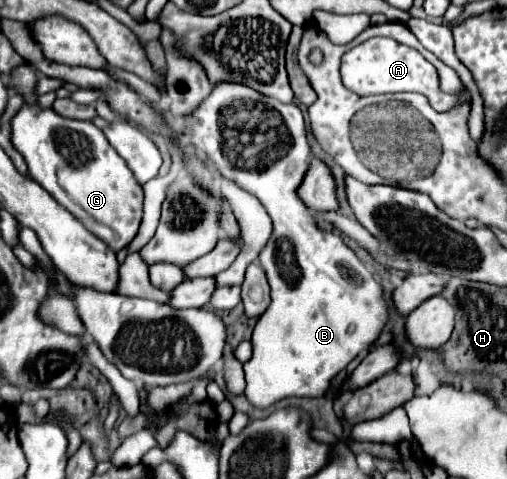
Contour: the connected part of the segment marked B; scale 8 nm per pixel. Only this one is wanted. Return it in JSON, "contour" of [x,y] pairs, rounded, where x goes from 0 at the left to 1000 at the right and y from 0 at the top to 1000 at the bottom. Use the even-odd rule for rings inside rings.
{"contour":[[[428,171],[412,205],[361,251],[361,280],[377,301],[424,338],[444,372],[507,409],[538,459],[538,489],[511,530],[511,551],[535,593],[535,635],[507,668],[495,706],[499,747],[479,764],[487,835],[503,852],[531,852],[566,827],[637,827],[657,789],[680,772],[696,747],[736,727],[763,676],[767,643],[736,568],[700,534],[669,489],[625,472],[625,459],[586,405],[613,334],[613,301],[590,221],[582,213],[562,217],[546,205],[507,196],[507,188],[491,188],[491,180],[475,180],[471,171]]]}

